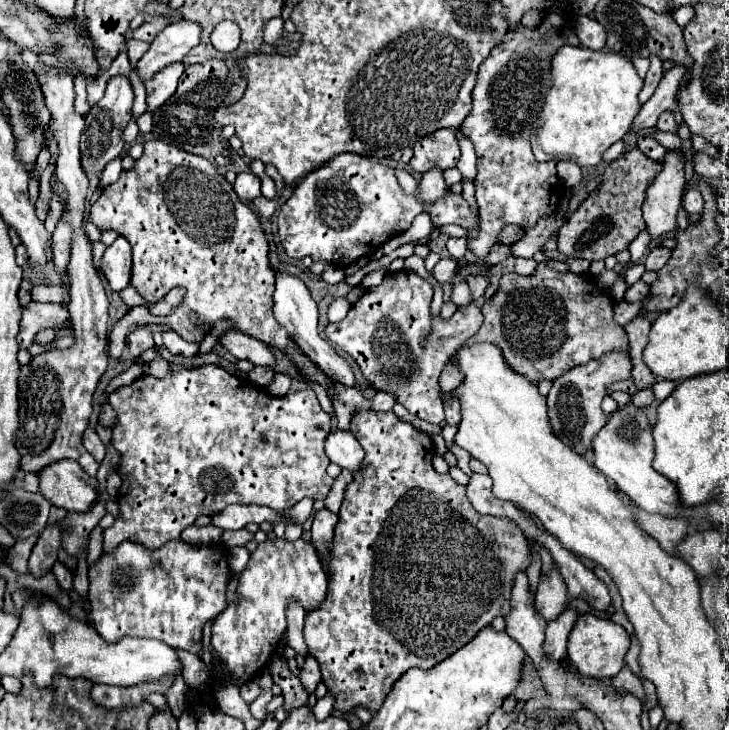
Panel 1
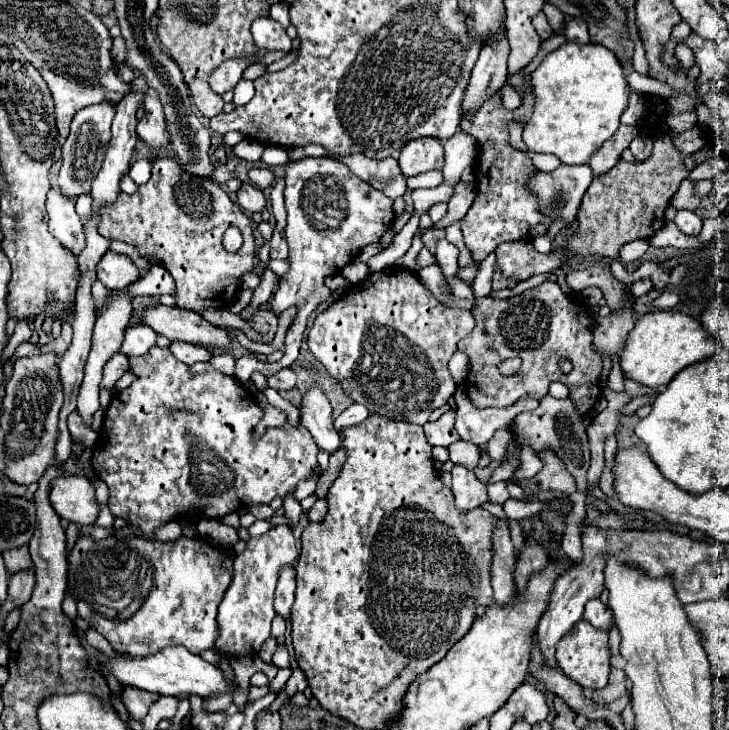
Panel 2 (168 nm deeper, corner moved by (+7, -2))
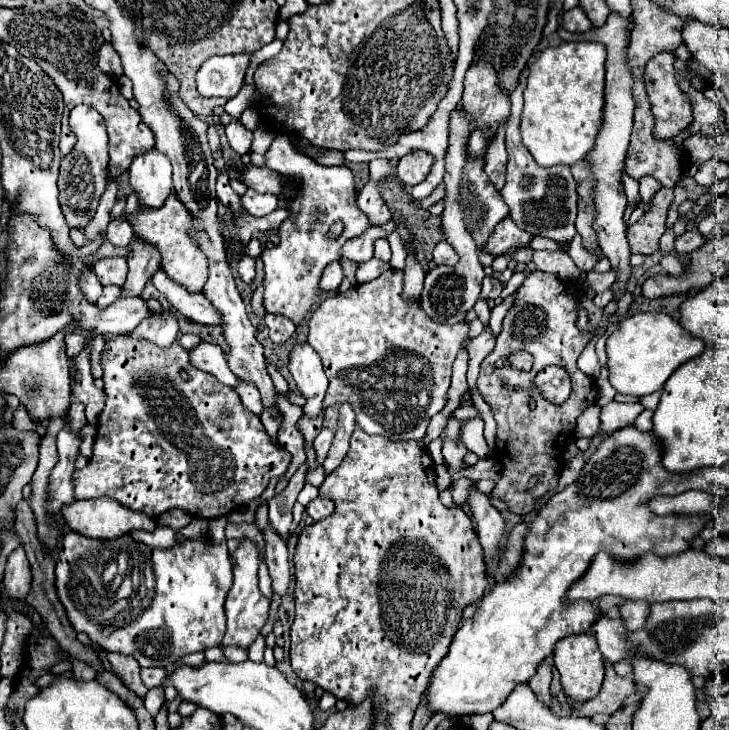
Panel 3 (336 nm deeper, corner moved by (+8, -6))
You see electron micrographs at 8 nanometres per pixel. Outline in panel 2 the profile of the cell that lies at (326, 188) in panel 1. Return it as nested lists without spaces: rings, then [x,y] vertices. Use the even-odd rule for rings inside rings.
[[[301,158],[287,164],[285,208],[289,270],[279,278],[279,288],[273,294],[271,310],[283,312],[289,306],[297,306],[297,314],[295,322],[287,330],[285,356],[279,362],[261,362],[255,354],[237,360],[235,378],[241,384],[245,384],[255,370],[267,378],[297,360],[307,318],[319,304],[331,298],[331,290],[325,288],[325,278],[329,274],[339,274],[347,262],[357,258],[363,246],[377,244],[393,222],[393,200],[359,180],[345,164],[331,158]]]

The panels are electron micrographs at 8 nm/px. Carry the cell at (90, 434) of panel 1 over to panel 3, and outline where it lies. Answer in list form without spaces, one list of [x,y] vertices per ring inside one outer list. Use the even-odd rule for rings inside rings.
[[[72,402],[70,410],[68,410],[68,424],[70,424],[70,430],[78,432],[86,426],[86,416],[84,416],[84,404],[82,402]]]

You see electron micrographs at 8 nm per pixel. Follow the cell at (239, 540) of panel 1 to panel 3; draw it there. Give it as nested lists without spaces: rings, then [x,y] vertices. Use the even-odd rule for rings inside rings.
[[[226,518],[212,520],[212,522],[210,522],[210,528],[208,528],[210,538],[216,540],[216,542],[224,542],[224,540],[226,540],[226,536],[224,536],[224,526],[226,526]]]

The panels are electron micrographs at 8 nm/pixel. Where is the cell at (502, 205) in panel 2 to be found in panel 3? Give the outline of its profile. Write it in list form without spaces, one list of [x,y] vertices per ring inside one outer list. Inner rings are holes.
[[[510,214],[496,224],[494,232],[490,234],[490,238],[486,240],[486,244],[482,246],[482,250],[486,254],[498,256],[498,252],[506,252],[510,248],[518,248],[518,246],[528,246],[532,242],[534,236],[530,236],[528,232],[522,232],[522,228],[518,228],[514,224],[514,220],[510,220]]]

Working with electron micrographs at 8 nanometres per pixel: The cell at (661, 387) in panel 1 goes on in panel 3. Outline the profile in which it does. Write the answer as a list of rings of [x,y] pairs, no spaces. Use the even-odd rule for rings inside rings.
[[[610,402],[602,408],[600,414],[600,424],[602,424],[602,434],[610,434],[614,430],[632,426],[636,416],[642,412],[642,404],[620,404],[620,402]]]

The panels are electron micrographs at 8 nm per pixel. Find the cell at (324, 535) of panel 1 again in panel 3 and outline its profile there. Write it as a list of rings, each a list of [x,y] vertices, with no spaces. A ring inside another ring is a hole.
[[[316,498],[316,500],[312,500],[308,506],[306,506],[306,512],[308,512],[308,516],[314,520],[314,522],[318,522],[318,520],[322,520],[322,518],[326,518],[326,516],[330,516],[332,512],[334,512],[334,502],[332,500],[328,500],[328,498]]]

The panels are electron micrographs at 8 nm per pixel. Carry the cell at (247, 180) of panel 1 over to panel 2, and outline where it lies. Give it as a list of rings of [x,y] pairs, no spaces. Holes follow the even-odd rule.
[[[243,184],[243,186],[239,188],[237,200],[239,200],[239,206],[241,206],[245,212],[263,212],[265,206],[267,206],[265,194],[263,194],[257,186],[251,186],[251,184]]]

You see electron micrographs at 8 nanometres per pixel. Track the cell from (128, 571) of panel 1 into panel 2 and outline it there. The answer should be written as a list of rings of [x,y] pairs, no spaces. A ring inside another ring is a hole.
[[[79,534],[67,556],[67,574],[73,576],[73,580],[67,582],[67,592],[77,602],[77,616],[103,634],[117,652],[131,656],[151,656],[167,646],[179,644],[195,654],[213,648],[219,636],[217,606],[233,578],[233,556],[201,539],[183,536],[171,542],[157,542],[137,536],[113,536],[107,540],[93,540],[91,534]],[[111,560],[117,560],[119,566],[113,568]]]

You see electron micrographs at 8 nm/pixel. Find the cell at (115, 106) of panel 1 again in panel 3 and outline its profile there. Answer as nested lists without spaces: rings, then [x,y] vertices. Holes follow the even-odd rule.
[[[76,106],[70,112],[70,128],[76,136],[74,150],[62,158],[60,164],[60,206],[66,216],[68,226],[84,228],[90,218],[96,212],[98,200],[106,186],[106,168],[108,168],[108,136],[106,136],[106,124],[102,116],[90,108],[90,106]]]

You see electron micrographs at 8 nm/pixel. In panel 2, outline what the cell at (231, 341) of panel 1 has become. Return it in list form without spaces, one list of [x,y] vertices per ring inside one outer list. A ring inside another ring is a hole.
[[[163,304],[149,306],[141,314],[141,324],[153,328],[169,340],[183,340],[207,348],[229,346],[229,332],[209,324],[197,312],[185,308],[169,308]]]

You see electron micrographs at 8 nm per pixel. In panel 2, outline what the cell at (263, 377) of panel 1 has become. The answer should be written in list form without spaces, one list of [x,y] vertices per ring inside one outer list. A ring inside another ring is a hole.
[[[283,368],[275,376],[267,378],[267,382],[277,392],[281,392],[281,390],[293,390],[295,388],[295,372],[291,368]]]

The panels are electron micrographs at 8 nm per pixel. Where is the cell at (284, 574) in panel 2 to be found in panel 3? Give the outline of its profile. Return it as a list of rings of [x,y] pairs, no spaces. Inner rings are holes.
[[[270,526],[264,530],[264,540],[266,540],[266,564],[272,578],[272,590],[278,596],[286,596],[290,586],[290,564],[288,564],[286,542]]]

